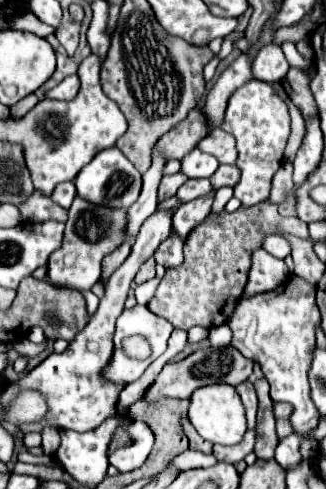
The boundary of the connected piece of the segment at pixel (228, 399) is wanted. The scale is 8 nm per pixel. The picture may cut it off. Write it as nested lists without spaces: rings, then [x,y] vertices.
[[[213,384],[195,390],[189,406],[189,422],[195,426],[199,436],[213,444],[237,444],[239,440],[243,440],[247,432],[247,418],[241,398],[237,390],[227,384]]]

